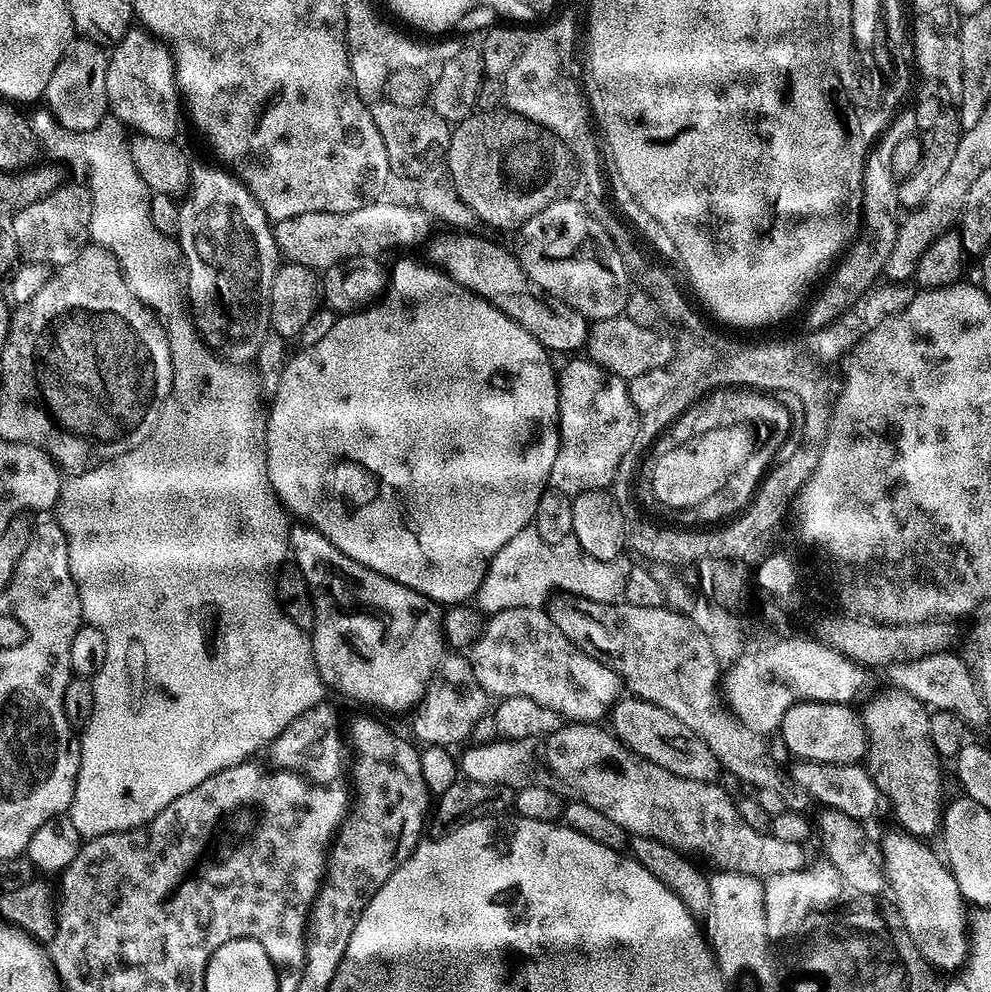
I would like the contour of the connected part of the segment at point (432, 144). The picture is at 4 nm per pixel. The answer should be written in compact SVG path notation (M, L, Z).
M383 98L371 101L374 126L378 126L378 134L382 134L382 142L386 146L386 158L390 162L390 173L396 176L413 176L419 178L445 159L448 143L452 137L452 128L428 104L422 106L398 106Z

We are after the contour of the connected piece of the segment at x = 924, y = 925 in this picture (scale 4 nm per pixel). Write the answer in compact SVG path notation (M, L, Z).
M903 830L895 831L885 834L884 840L879 841L879 848L884 857L885 876L892 886L892 896L894 901L896 900L897 910L900 911L899 923L902 925L902 931L914 942L922 958L931 964L933 969L941 973L942 971L955 973L965 967L970 956L970 912L968 916L965 898L955 881L954 874L938 852L937 855L932 849L927 848L924 845L927 843L923 839L910 836Z

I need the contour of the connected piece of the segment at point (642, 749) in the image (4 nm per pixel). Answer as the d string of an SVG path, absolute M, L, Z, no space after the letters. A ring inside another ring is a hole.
M626 696L613 705L610 720L611 716L612 726L610 728L613 735L622 746L636 756L654 762L662 769L691 781L712 782L717 779L716 772L719 773L720 767L713 752L668 711L641 700L639 697Z

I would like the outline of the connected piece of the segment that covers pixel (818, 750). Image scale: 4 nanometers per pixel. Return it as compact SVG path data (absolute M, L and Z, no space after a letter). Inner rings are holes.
M796 704L780 723L778 736L800 762L859 765L868 751L868 733L855 707L847 704Z

